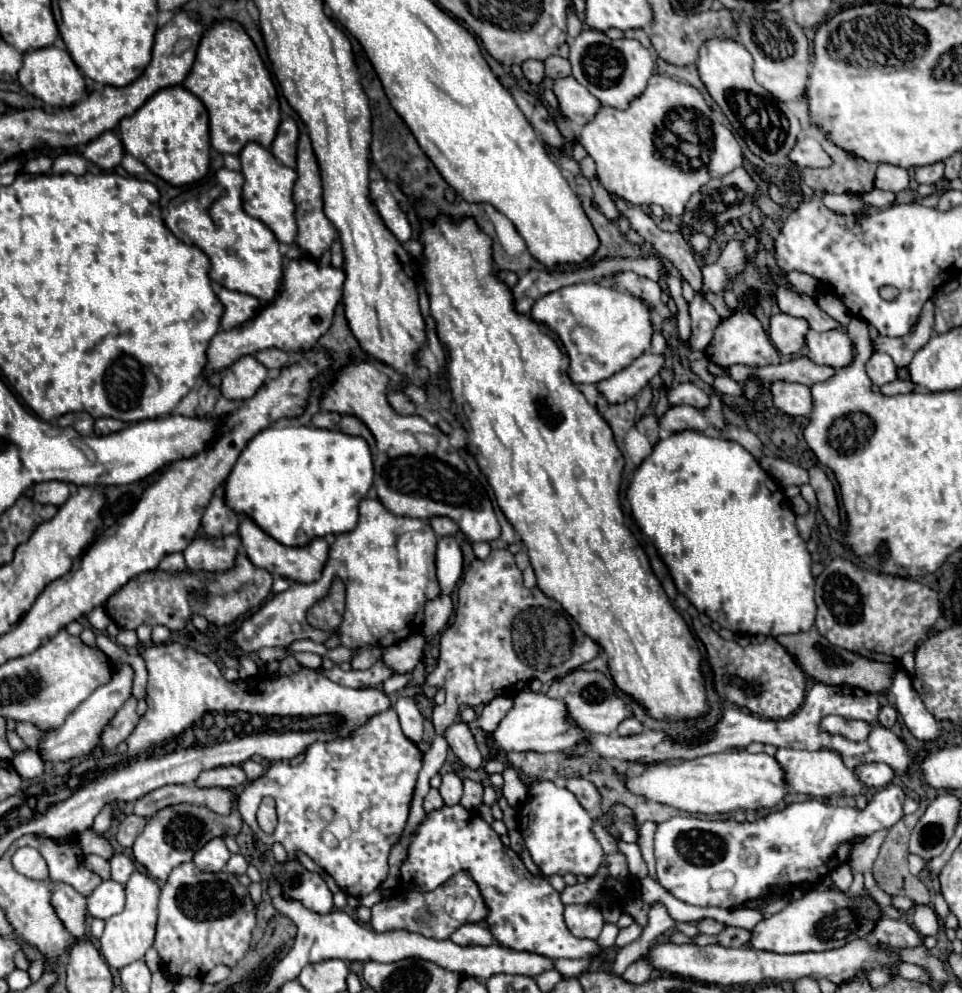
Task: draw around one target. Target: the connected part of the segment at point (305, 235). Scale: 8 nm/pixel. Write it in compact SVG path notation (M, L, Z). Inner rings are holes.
M300 134L298 140L298 182L294 186L294 202L296 202L296 222L298 222L298 244L302 250L312 254L314 258L320 258L326 248L334 242L338 236L336 228L324 214L324 202L322 202L322 180L320 180L320 166L312 150L312 142L308 134Z

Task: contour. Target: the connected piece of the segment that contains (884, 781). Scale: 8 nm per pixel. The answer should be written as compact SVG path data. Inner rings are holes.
M876 762L874 764L862 764L854 772L872 790L878 790L878 788L884 788L884 786L892 784L892 780L896 776L894 770L888 764L876 764Z

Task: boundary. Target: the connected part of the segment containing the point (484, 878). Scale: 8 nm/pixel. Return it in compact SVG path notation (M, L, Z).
M444 806L440 810L434 810L426 814L426 820L420 824L418 832L412 838L408 860L402 864L402 878L400 884L406 890L416 890L416 892L430 892L450 880L458 872L468 872L468 876L476 882L484 904L488 908L486 914L486 924L490 934L494 936L496 942L500 942L506 948L514 950L526 950L534 954L542 954L548 958L590 958L600 954L600 948L594 940L582 940L570 934L570 930L564 924L564 904L560 900L560 892L552 888L550 882L532 876L526 866L522 864L520 856L506 848L500 842L500 836L486 824L476 812L466 810L464 806Z

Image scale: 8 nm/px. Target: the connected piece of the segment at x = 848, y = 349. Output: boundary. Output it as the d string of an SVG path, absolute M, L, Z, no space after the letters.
M844 330L806 334L808 358L820 366L832 366L836 370L846 368L852 362L852 340Z

